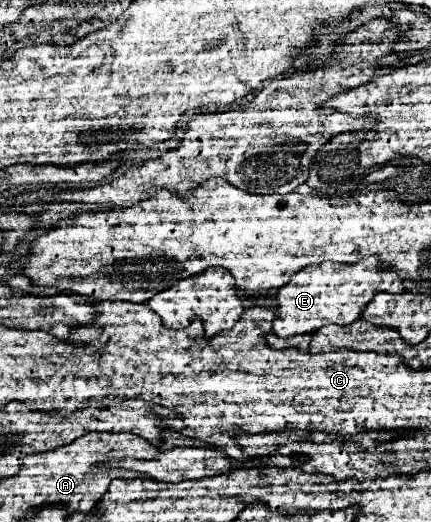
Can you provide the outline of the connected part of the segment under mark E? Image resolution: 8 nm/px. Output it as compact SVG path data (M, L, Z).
M377 256L363 258L355 264L323 262L317 266L307 266L295 272L295 276L291 276L291 280L279 288L273 332L279 338L291 338L295 334L317 332L327 324L353 324L361 318L363 308L373 300L377 292L403 292L403 280L395 272L381 272Z

